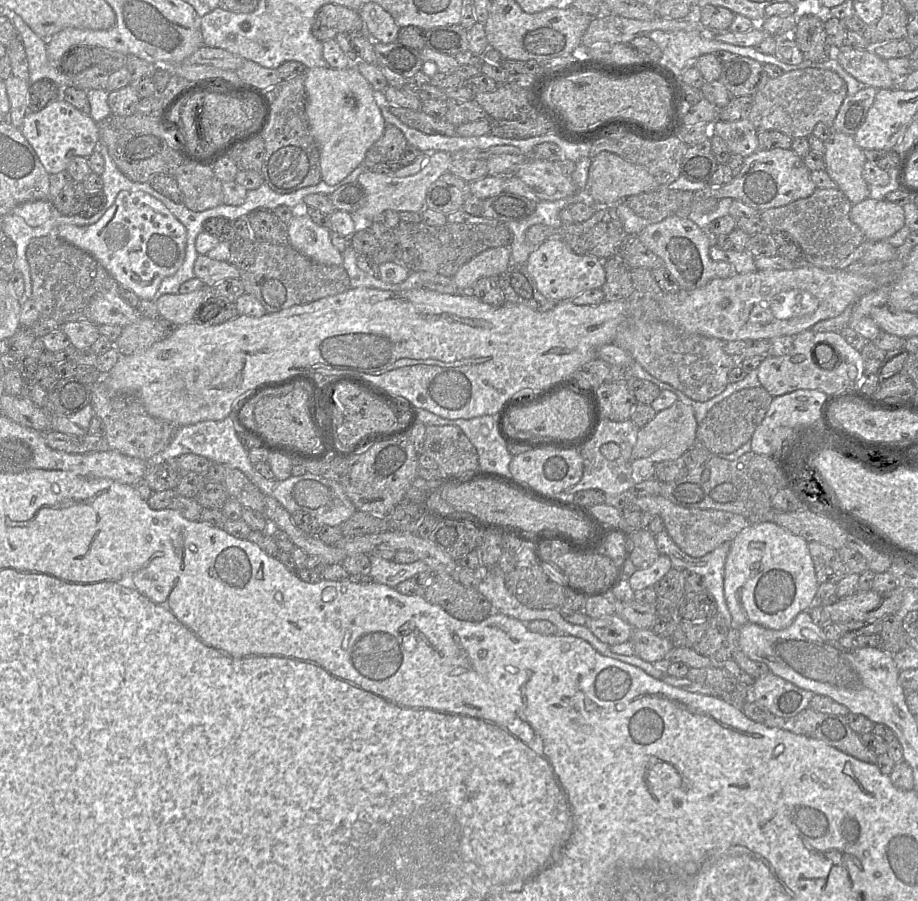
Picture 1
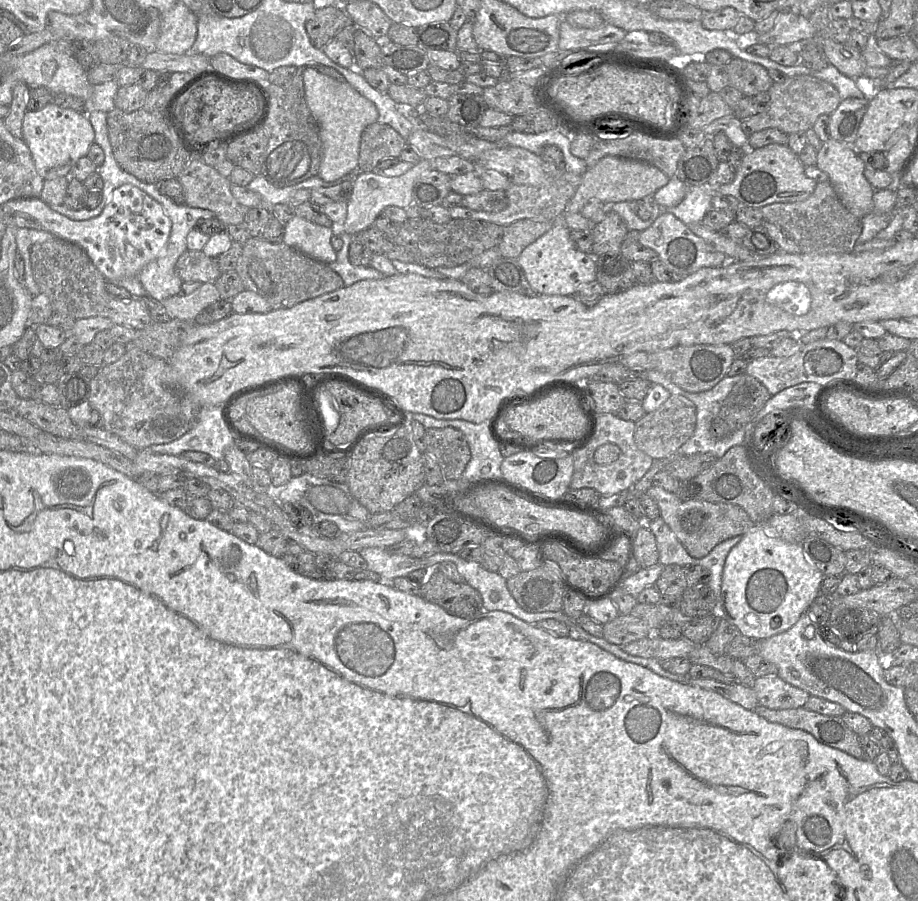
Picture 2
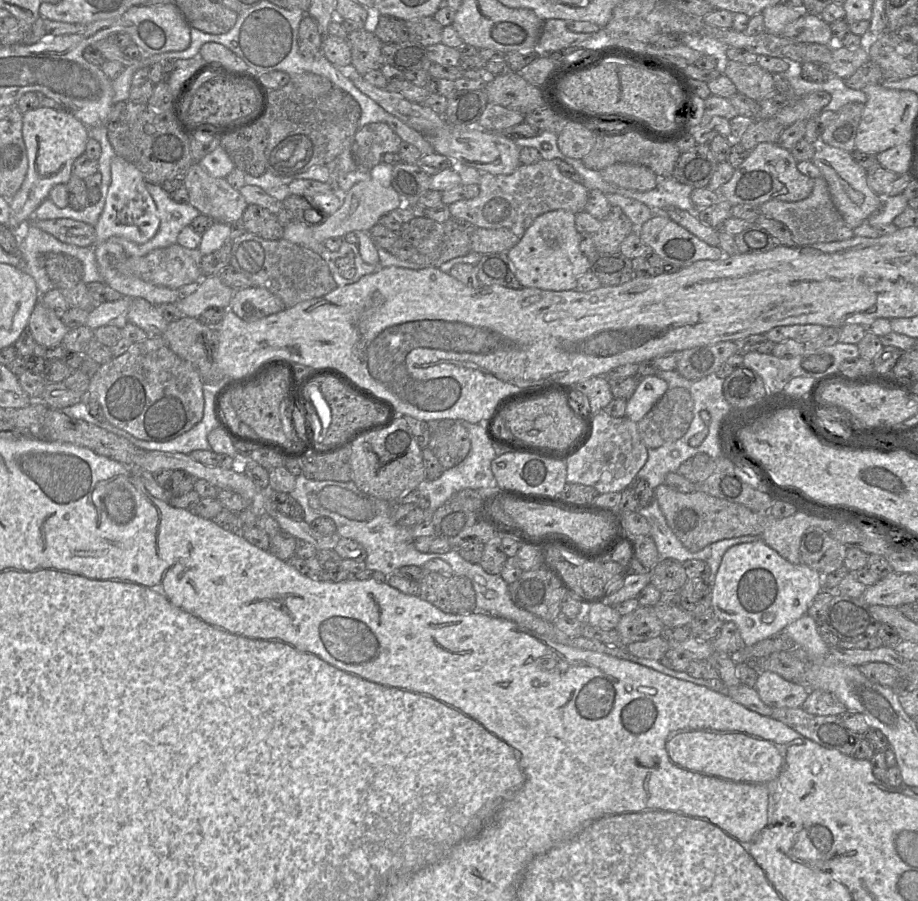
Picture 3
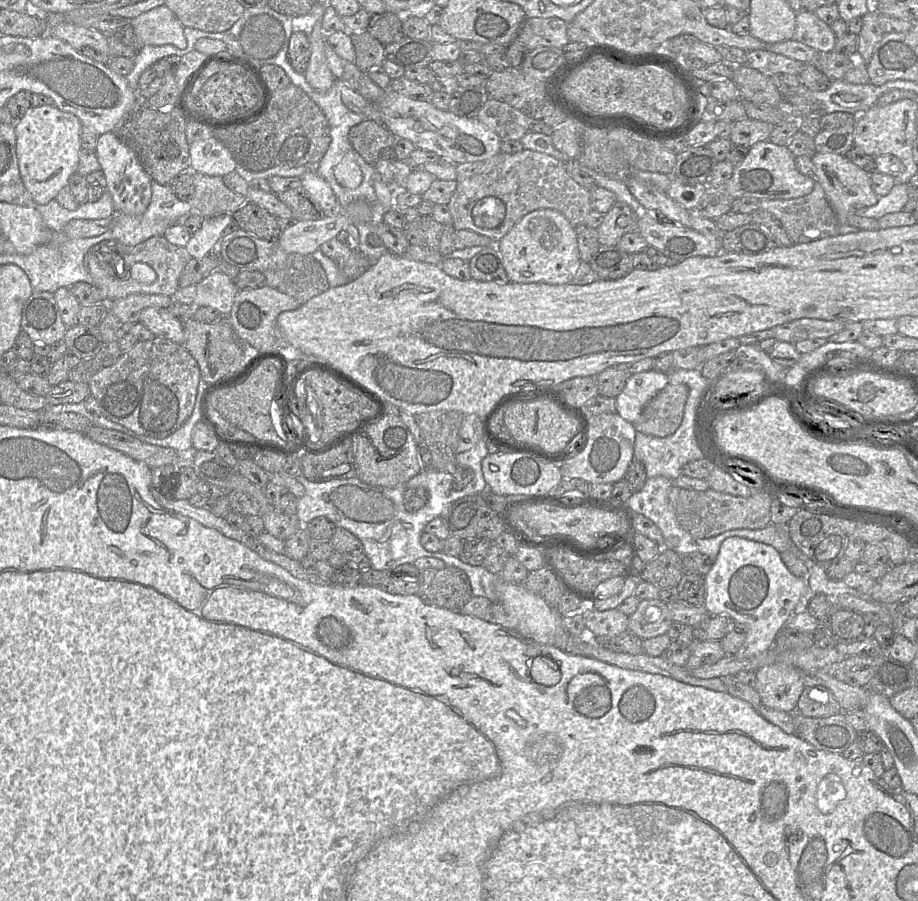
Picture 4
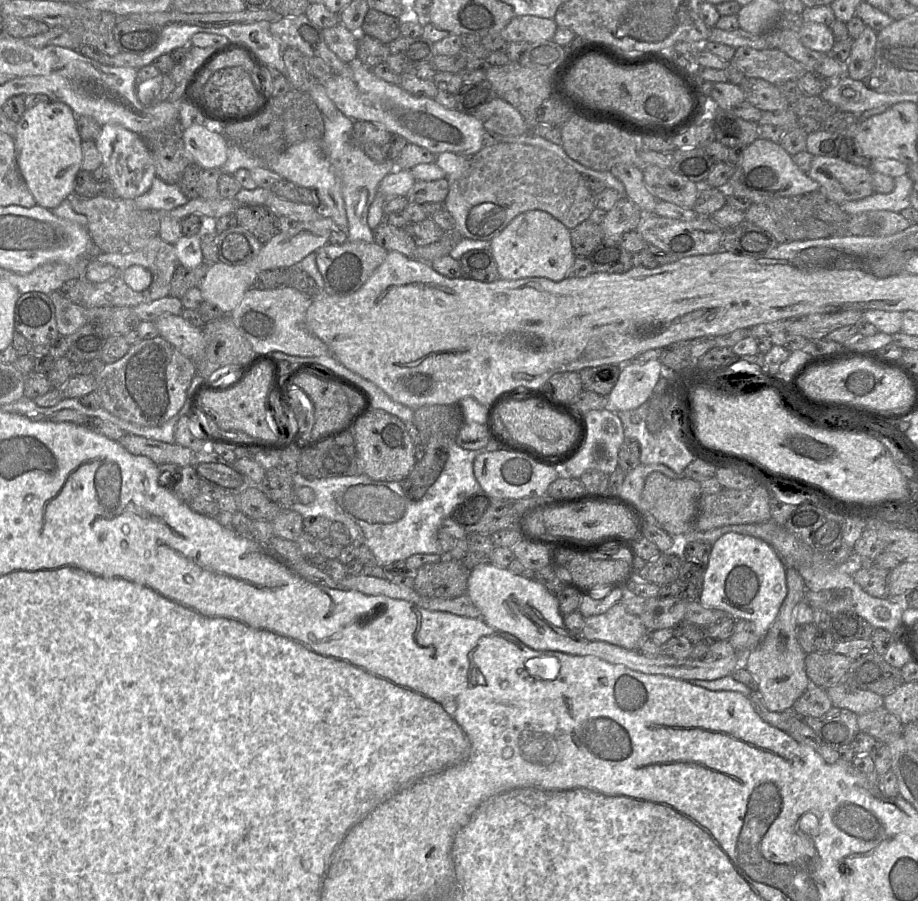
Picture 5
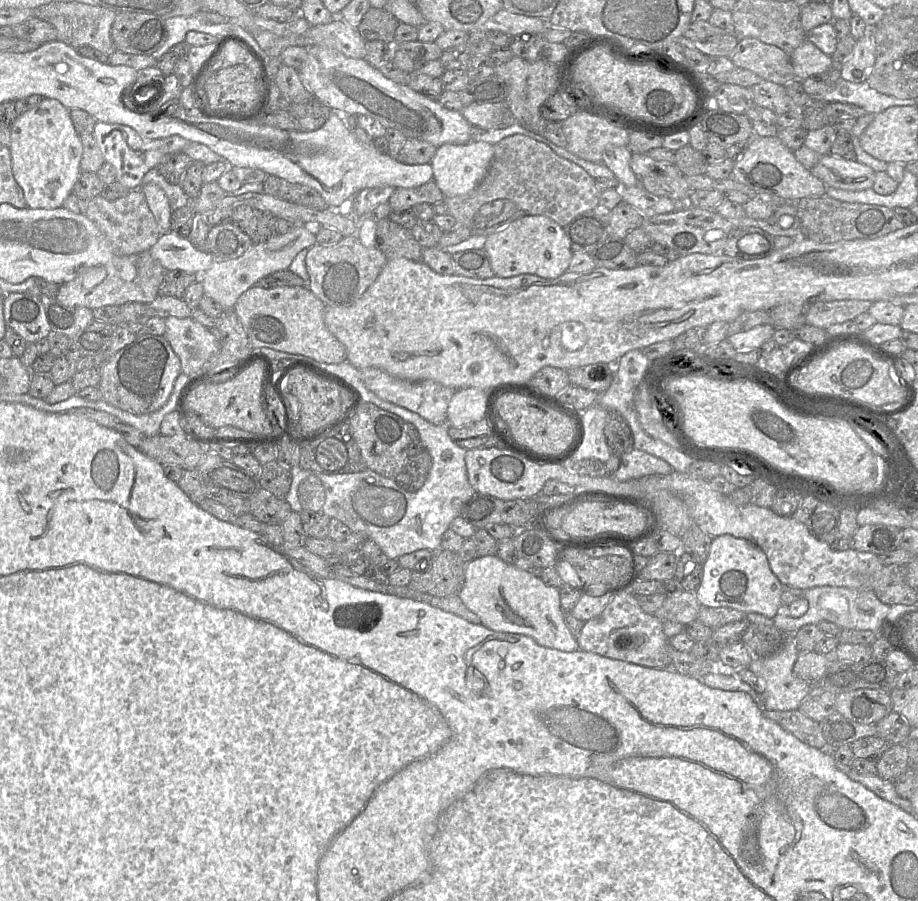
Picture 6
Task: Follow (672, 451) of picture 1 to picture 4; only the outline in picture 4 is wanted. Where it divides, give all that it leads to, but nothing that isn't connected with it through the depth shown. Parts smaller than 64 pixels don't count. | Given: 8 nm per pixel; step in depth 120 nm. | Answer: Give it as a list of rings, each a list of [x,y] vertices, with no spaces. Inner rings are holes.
[[[668,383],[642,409],[639,418],[632,423],[636,431],[655,437],[672,435],[681,425],[689,388],[685,384]]]

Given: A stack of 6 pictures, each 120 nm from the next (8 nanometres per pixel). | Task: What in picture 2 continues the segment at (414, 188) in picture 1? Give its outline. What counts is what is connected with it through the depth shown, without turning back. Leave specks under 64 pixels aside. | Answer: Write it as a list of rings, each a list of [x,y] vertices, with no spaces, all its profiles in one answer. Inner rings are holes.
[[[421,159],[409,171],[397,177],[383,175],[379,171],[356,172],[353,179],[353,193],[347,202],[347,215],[343,223],[333,223],[333,235],[335,233],[358,233],[374,227],[374,223],[382,212],[388,207],[407,208],[413,204],[413,187],[420,176],[432,169],[432,161]]]

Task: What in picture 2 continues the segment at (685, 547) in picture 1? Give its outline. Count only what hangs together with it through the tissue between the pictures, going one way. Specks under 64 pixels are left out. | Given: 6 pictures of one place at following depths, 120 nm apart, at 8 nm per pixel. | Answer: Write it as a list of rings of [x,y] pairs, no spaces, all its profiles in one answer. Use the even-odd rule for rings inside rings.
[[[653,485],[645,493],[657,503],[660,517],[688,554],[697,559],[708,555],[719,543],[735,536],[743,536],[754,524],[747,512],[736,504],[683,501],[675,493]]]

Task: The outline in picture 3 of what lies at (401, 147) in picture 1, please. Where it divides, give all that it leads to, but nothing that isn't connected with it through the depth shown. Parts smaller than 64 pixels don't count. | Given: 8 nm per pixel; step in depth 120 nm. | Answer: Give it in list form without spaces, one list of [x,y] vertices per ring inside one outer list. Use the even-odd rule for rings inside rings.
[[[373,122],[359,128],[354,136],[353,156],[360,169],[368,172],[383,162],[387,153],[399,153],[403,140],[385,122]]]

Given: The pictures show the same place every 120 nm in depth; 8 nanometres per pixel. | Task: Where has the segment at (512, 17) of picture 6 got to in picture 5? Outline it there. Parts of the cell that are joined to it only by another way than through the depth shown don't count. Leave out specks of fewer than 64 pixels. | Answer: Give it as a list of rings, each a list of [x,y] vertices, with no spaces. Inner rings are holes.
[[[515,15],[499,34],[507,43],[516,41],[533,43],[552,40],[557,28],[554,19]]]

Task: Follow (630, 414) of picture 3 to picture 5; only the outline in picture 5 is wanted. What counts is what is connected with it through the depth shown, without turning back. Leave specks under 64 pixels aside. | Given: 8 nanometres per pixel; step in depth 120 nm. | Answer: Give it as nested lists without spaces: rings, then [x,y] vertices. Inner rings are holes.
[[[660,360],[631,361],[622,365],[619,378],[607,396],[605,409],[612,412],[633,410],[649,401],[663,372]]]

